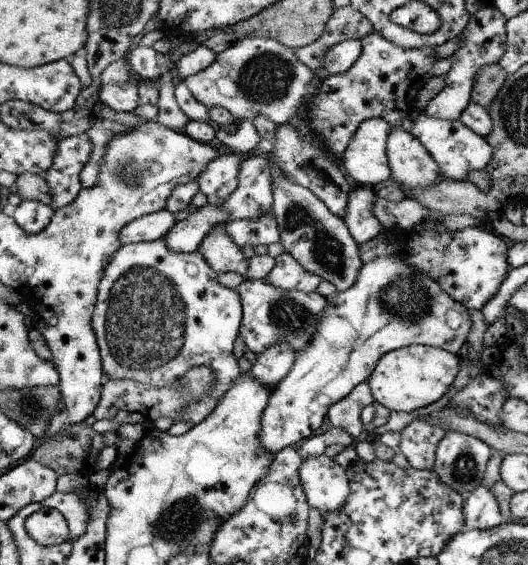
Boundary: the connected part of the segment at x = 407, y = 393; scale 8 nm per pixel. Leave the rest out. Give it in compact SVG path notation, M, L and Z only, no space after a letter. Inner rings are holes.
M411 344L392 350L376 365L368 382L377 402L397 412L417 411L437 402L453 385L459 371L459 359L449 350L438 347Z

